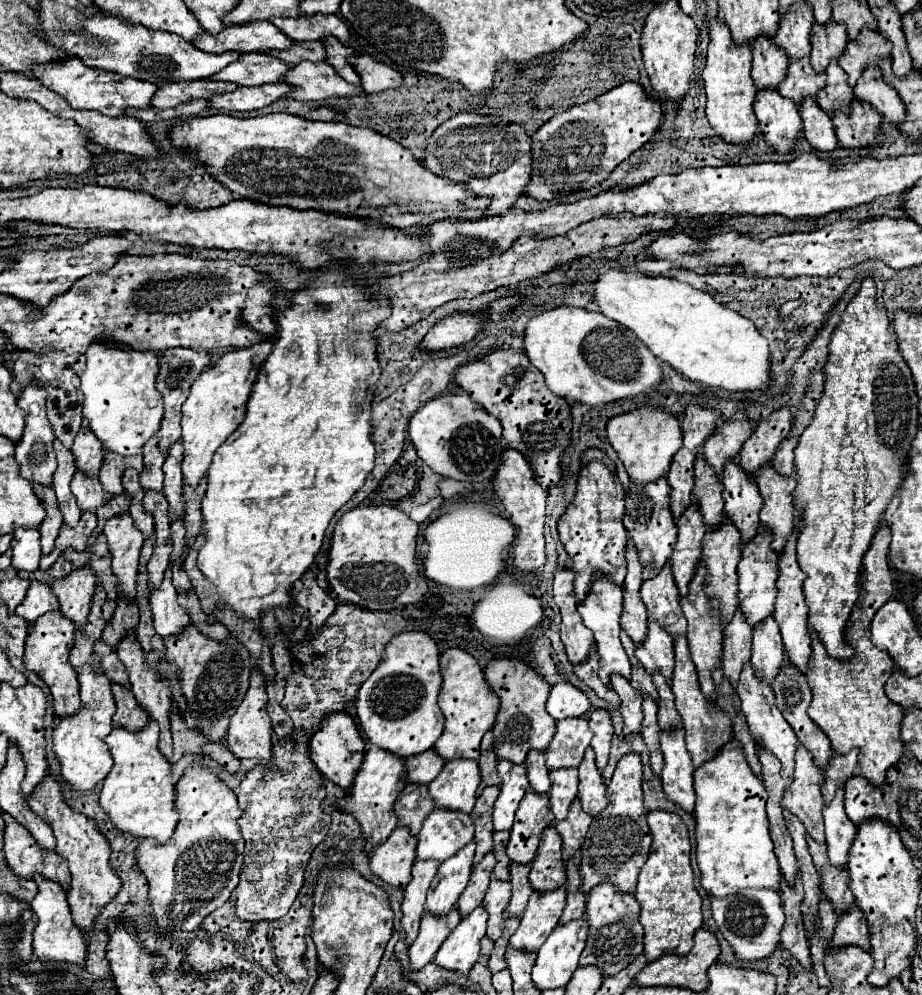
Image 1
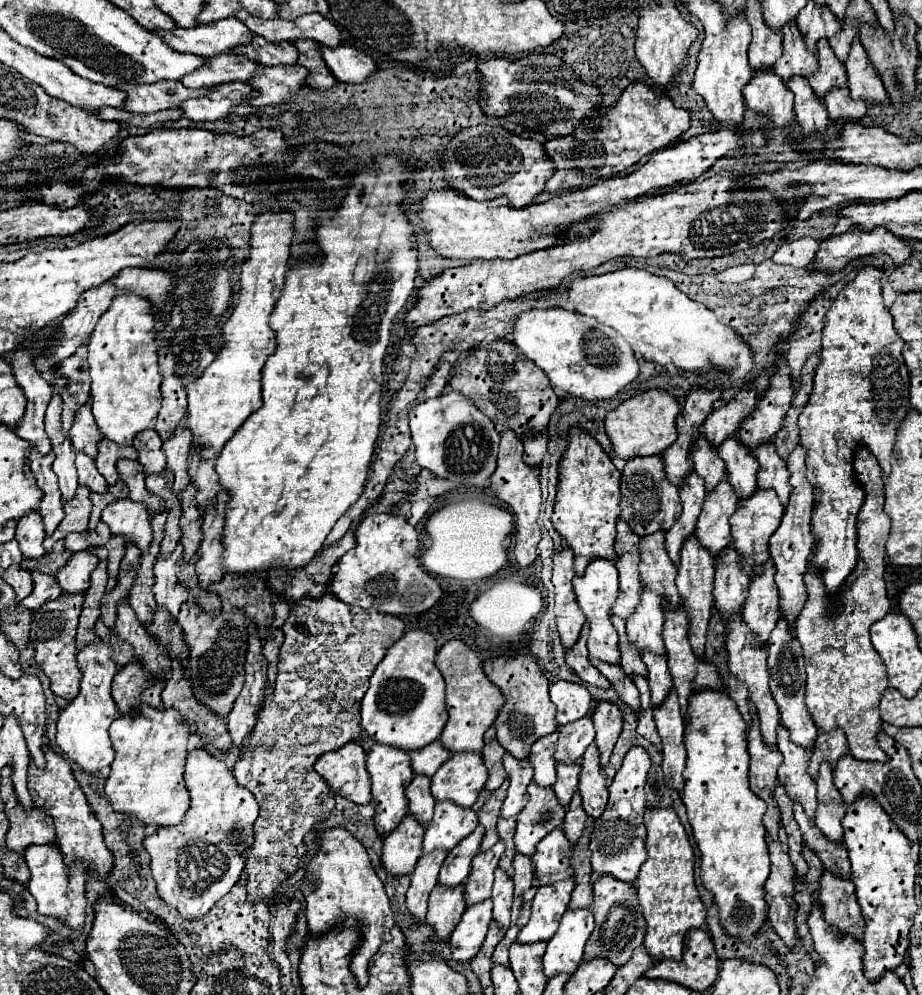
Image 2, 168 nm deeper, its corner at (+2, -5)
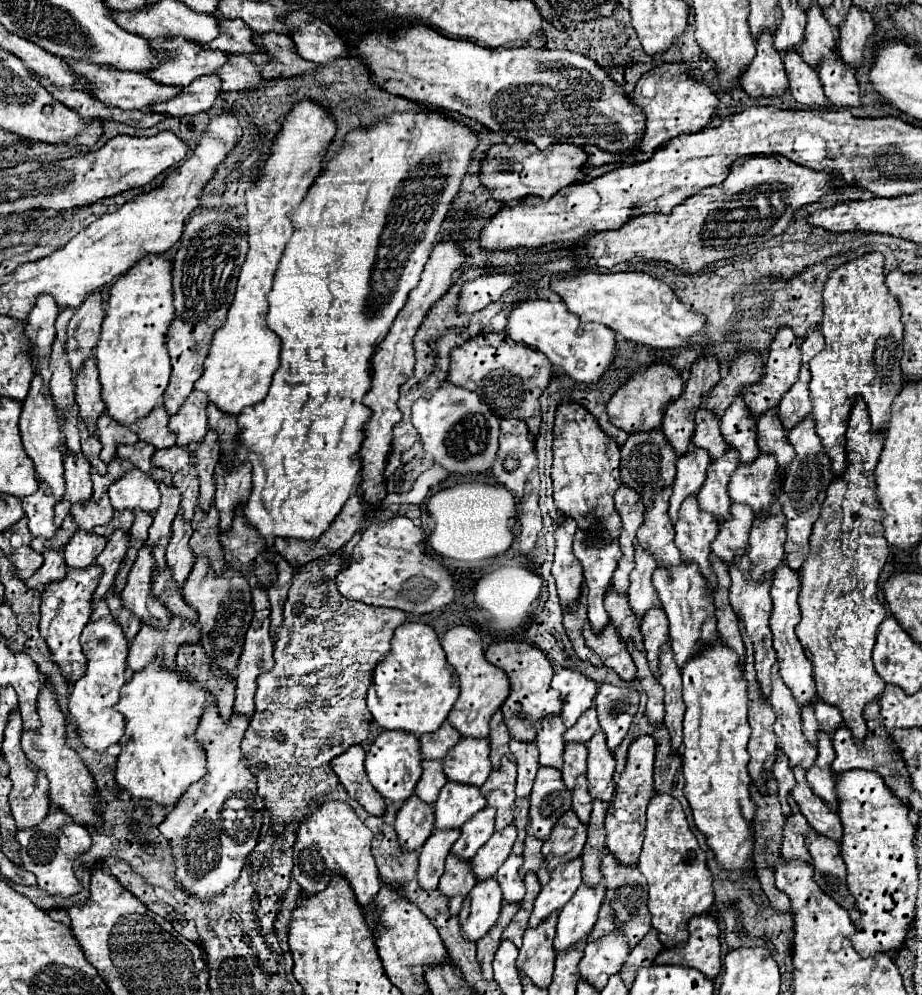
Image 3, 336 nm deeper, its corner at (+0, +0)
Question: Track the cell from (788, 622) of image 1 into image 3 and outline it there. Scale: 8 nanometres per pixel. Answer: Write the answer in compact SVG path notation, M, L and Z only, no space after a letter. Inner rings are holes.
M806 417L800 425L796 425L788 433L788 441L792 443L792 447L796 451L796 459L790 463L790 469L784 473L782 491L778 495L778 501L782 503L782 513L786 517L786 533L788 533L788 539L784 543L786 563L792 571L798 573L810 553L810 543L808 543L810 529L820 515L820 507L826 497L826 485L828 485L832 473L830 473L830 459L826 457L826 453L822 449L822 443L814 431L814 421L810 417Z

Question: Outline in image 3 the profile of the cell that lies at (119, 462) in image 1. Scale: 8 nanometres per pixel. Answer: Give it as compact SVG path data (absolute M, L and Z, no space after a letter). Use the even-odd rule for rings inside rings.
M102 413L102 417L98 419L98 433L100 433L100 443L102 443L100 457L106 465L116 459L118 445L134 445L138 441L136 433L132 433L124 425L118 425L116 421L112 421L106 413Z

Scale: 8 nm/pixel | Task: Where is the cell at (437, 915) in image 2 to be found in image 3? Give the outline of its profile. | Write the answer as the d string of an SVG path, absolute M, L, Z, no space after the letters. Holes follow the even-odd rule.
M448 855L446 869L444 869L444 875L440 877L438 891L444 897L448 897L450 915L458 915L460 913L462 903L464 903L466 895L470 893L470 889L474 885L476 885L476 879L472 877L470 863L468 861L460 861L454 855Z

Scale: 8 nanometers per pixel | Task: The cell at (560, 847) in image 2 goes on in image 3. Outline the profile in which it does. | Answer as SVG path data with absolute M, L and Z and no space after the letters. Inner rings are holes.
M574 811L564 813L554 825L550 837L544 841L542 855L546 859L548 873L552 873L560 863L578 859L586 841L586 825L582 825Z

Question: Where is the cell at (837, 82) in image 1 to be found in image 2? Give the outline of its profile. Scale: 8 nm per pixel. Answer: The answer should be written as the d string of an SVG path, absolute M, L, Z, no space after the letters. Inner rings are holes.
M818 40L816 44L818 50L818 70L810 74L806 80L812 86L812 90L824 98L824 94L834 88L834 86L846 86L846 68L844 64L836 58L832 52L828 40Z

